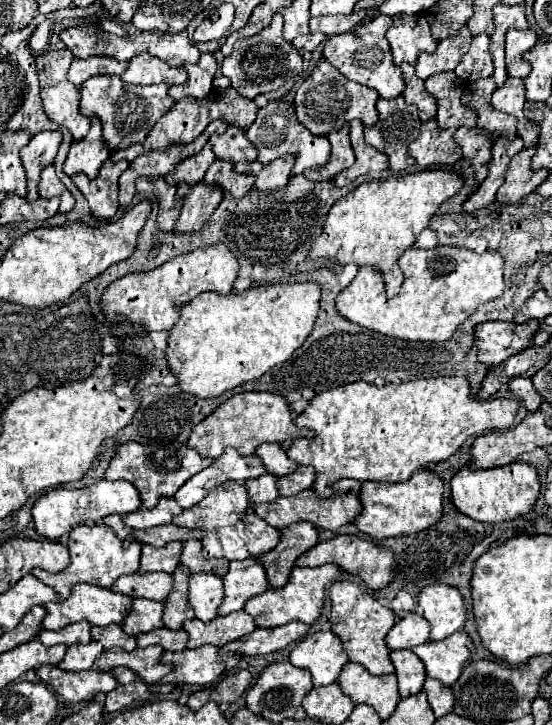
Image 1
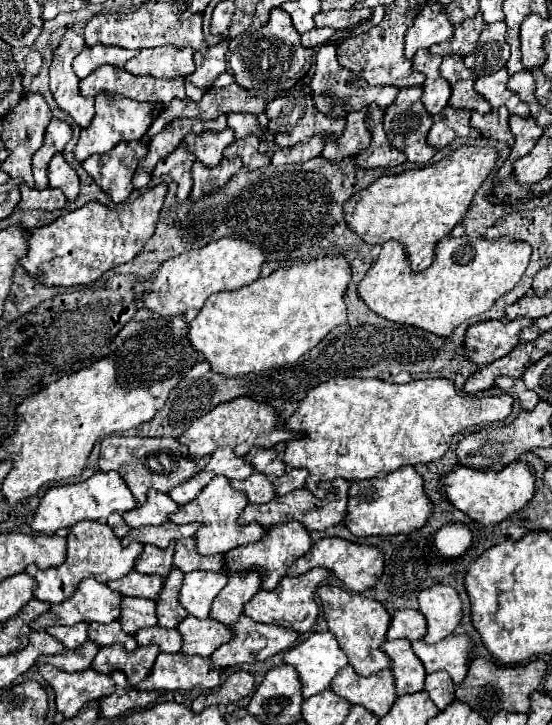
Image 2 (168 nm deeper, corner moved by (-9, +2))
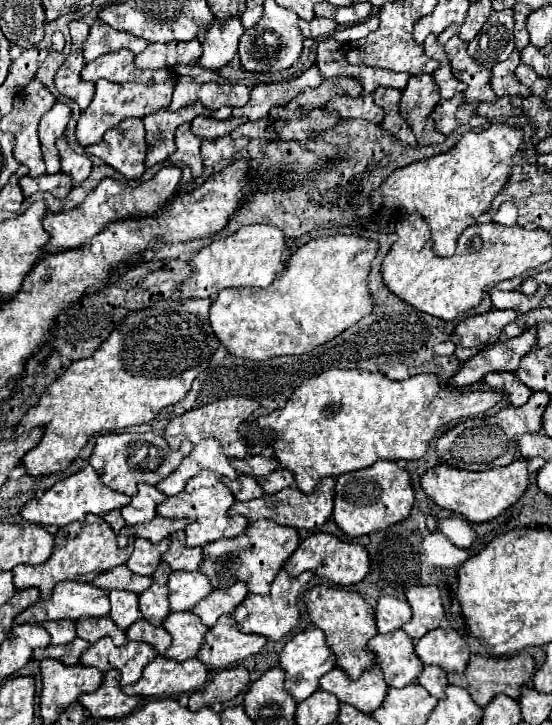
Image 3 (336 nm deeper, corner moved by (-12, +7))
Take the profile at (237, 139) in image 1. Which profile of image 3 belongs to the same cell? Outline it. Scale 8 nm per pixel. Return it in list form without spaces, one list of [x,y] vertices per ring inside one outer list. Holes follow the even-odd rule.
[[[310,67],[300,77],[292,81],[280,81],[270,85],[256,85],[250,93],[250,101],[244,107],[232,109],[234,117],[246,117],[248,121],[258,121],[268,117],[272,107],[280,107],[288,103],[292,97],[296,97],[306,87],[318,87],[322,83],[322,75],[316,71],[316,67]]]

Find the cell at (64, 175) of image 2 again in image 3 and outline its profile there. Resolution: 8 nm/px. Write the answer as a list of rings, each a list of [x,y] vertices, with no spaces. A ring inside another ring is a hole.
[[[60,137],[56,141],[56,147],[60,151],[60,159],[62,159],[62,171],[68,173],[72,177],[72,183],[74,185],[80,185],[92,171],[92,163],[86,155],[78,155],[74,153],[68,143],[66,143],[66,137]]]

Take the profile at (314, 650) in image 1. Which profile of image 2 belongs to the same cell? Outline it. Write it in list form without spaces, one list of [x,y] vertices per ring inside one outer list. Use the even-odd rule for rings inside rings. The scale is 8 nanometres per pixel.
[[[311,632],[285,652],[285,664],[297,670],[301,694],[309,698],[329,688],[335,674],[347,666],[347,656],[331,632]]]

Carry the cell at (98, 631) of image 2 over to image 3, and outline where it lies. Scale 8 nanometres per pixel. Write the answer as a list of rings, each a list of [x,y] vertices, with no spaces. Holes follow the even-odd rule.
[[[88,617],[88,619],[80,619],[76,621],[76,633],[78,637],[86,639],[88,643],[96,643],[98,639],[102,637],[112,637],[114,645],[124,645],[128,639],[126,639],[126,631],[120,631],[116,627],[116,623],[112,623],[110,617]]]

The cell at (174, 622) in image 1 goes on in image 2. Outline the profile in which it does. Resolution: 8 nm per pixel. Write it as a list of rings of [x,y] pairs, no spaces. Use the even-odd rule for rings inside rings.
[[[171,568],[171,574],[165,578],[161,588],[161,596],[157,596],[157,626],[161,628],[177,628],[179,622],[187,616],[187,612],[179,604],[179,590],[183,582],[183,572],[179,568]]]

